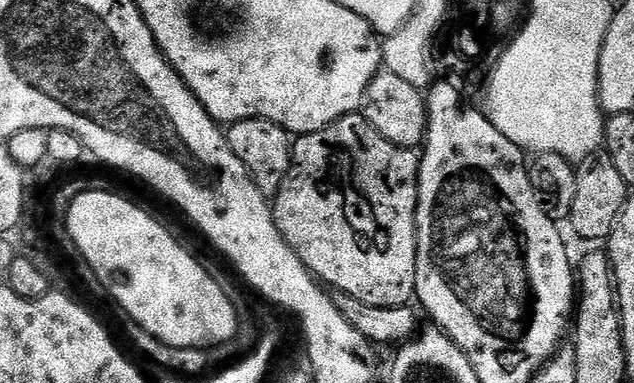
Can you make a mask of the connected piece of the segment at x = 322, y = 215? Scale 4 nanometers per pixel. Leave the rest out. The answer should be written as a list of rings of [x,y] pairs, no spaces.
[[[360,113],[346,115],[337,123],[328,125],[316,133],[303,135],[293,140],[290,171],[284,177],[277,195],[273,196],[272,210],[284,241],[297,253],[300,261],[310,270],[315,279],[321,281],[327,288],[335,287],[333,289],[335,292],[352,297],[356,301],[364,301],[364,305],[404,307],[415,298],[416,225],[414,224],[414,211],[418,208],[418,160],[419,156],[413,150],[397,147],[392,145],[392,141],[380,137],[380,133],[376,133],[376,129],[372,129],[372,125],[367,123]]]

